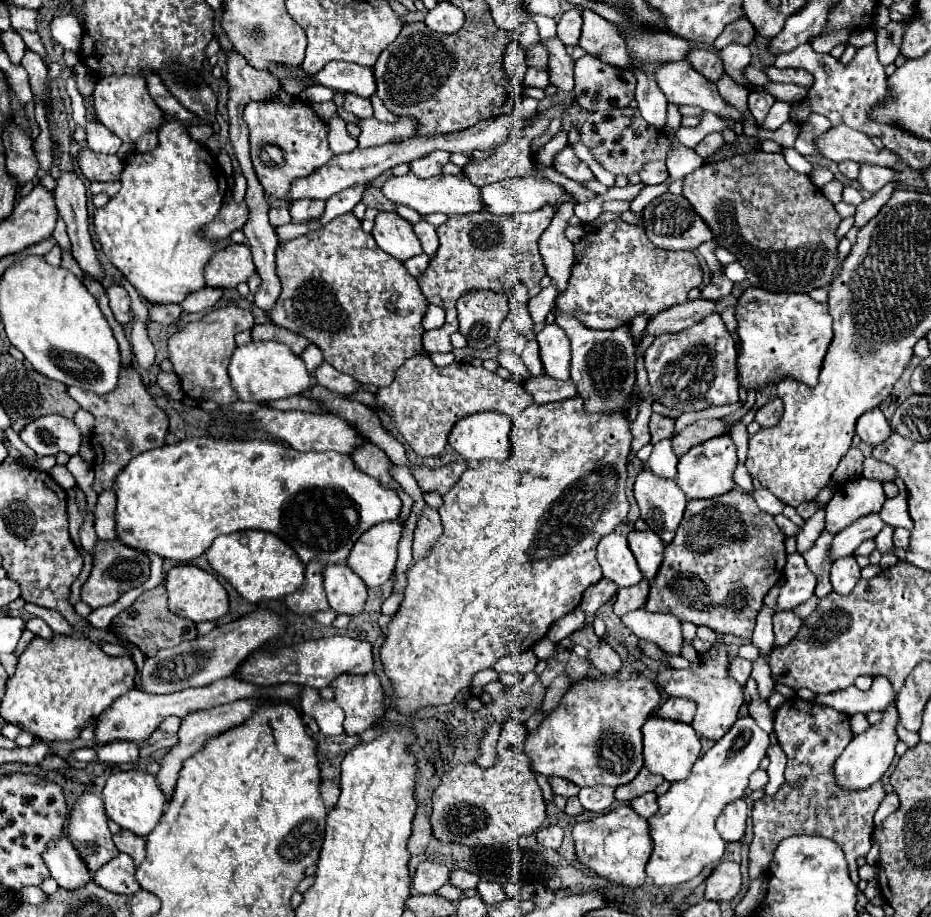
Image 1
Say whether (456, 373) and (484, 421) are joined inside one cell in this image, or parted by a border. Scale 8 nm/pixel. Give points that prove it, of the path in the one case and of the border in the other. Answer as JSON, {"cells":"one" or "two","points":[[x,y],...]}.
{"cells":"two","points":[[448,443],[447,438],[455,422],[469,414],[496,410],[497,412],[507,414],[512,419]]}

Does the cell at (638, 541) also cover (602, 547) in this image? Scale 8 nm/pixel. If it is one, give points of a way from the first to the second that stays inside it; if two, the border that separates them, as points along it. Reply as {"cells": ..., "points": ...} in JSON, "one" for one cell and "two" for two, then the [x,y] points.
{"cells":"two","points":[[627,537],[629,548],[631,549],[631,552],[633,552],[633,556],[635,556],[635,560],[638,564],[639,570],[642,572],[643,579]]}

